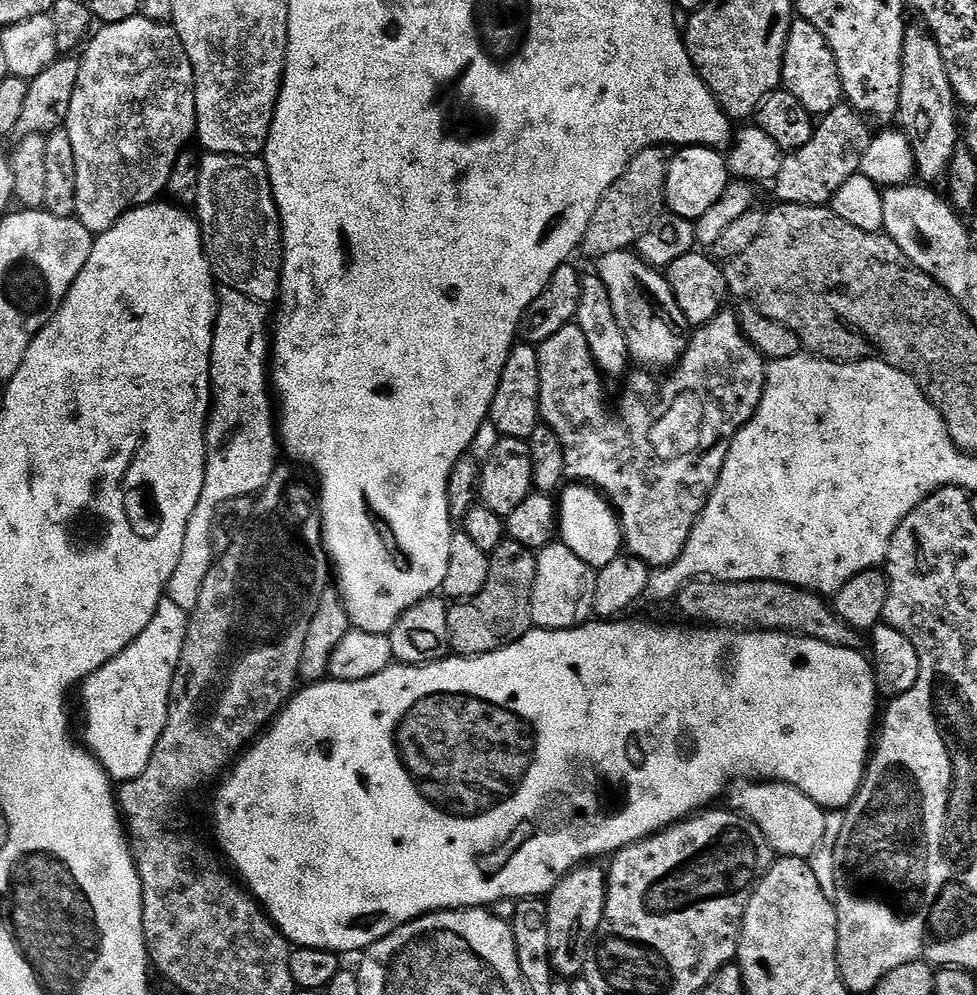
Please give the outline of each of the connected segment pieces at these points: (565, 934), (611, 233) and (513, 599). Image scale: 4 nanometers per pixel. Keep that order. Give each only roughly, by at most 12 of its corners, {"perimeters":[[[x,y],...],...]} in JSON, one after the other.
{"perimeters":[[[585,862],[546,897],[555,975],[583,973],[580,943],[599,933],[608,878]],[[635,156],[586,226],[582,252],[631,249],[662,215],[665,169]],[[531,567],[496,568],[448,609],[457,656],[481,656],[533,627]]]}

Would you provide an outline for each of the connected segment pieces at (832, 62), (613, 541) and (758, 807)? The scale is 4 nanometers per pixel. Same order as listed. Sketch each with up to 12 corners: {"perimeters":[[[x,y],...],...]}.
{"perimeters":[[[797,19],[782,48],[782,88],[805,113],[842,100],[826,38]],[[595,487],[559,493],[558,536],[592,570],[622,552],[617,513]],[[748,782],[727,807],[777,857],[812,858],[825,809],[788,784]]]}

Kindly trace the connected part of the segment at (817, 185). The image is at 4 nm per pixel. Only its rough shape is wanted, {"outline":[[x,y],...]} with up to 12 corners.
{"outline":[[817,127],[783,157],[785,204],[827,205],[857,175],[850,133]]}

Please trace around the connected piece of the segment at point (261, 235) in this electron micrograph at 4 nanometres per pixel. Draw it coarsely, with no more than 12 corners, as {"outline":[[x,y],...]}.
{"outline":[[212,156],[194,215],[212,275],[275,301],[278,240],[251,163]]}

